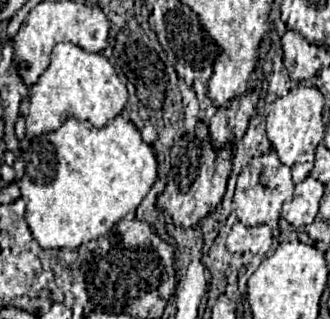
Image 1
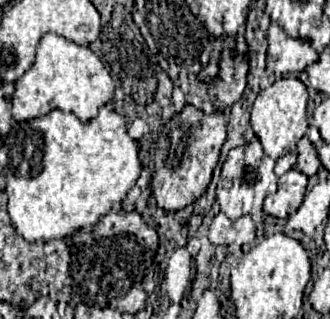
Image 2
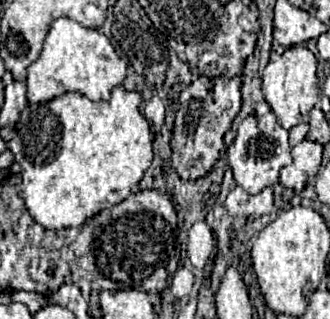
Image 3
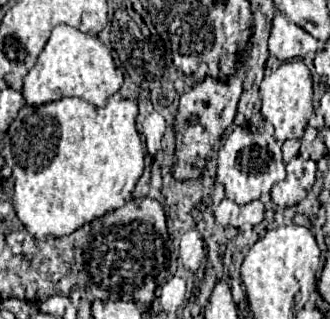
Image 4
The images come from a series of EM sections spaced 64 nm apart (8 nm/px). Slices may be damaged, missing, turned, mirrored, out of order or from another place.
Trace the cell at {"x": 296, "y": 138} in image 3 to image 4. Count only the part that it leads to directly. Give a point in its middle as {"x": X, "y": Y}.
{"x": 290, "y": 150}

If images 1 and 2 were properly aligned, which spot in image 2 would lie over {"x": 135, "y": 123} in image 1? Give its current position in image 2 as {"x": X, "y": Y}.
{"x": 119, "y": 116}

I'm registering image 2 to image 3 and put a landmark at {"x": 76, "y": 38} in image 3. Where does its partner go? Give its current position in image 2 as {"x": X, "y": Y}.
{"x": 69, "y": 53}

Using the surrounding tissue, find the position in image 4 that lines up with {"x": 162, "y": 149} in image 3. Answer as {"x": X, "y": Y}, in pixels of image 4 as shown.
{"x": 155, "y": 160}

